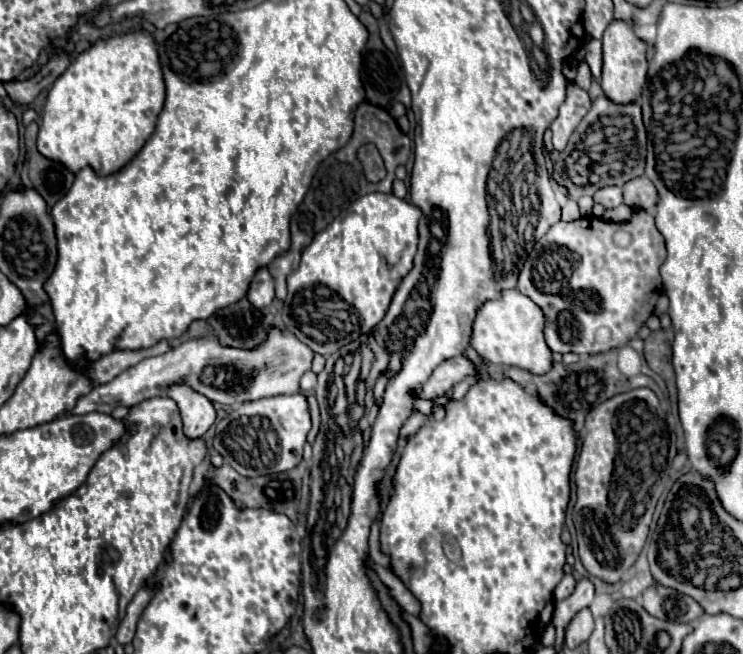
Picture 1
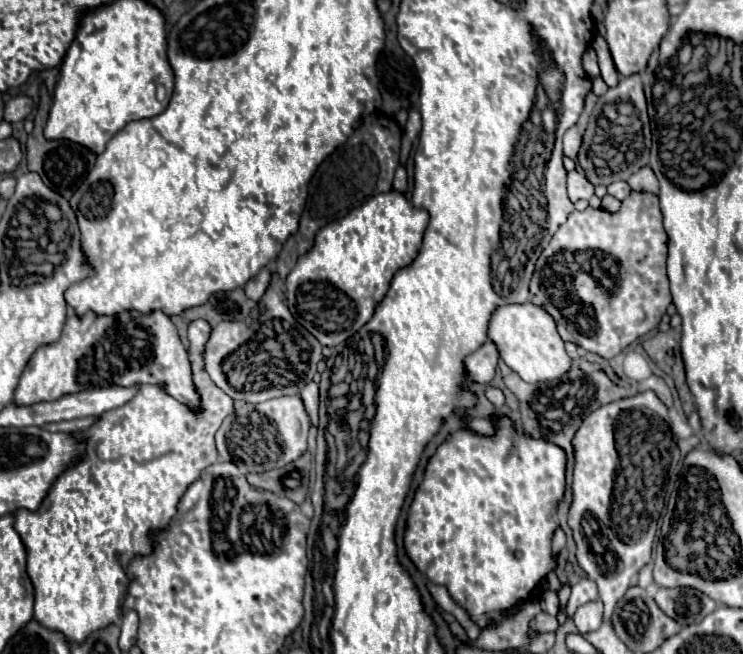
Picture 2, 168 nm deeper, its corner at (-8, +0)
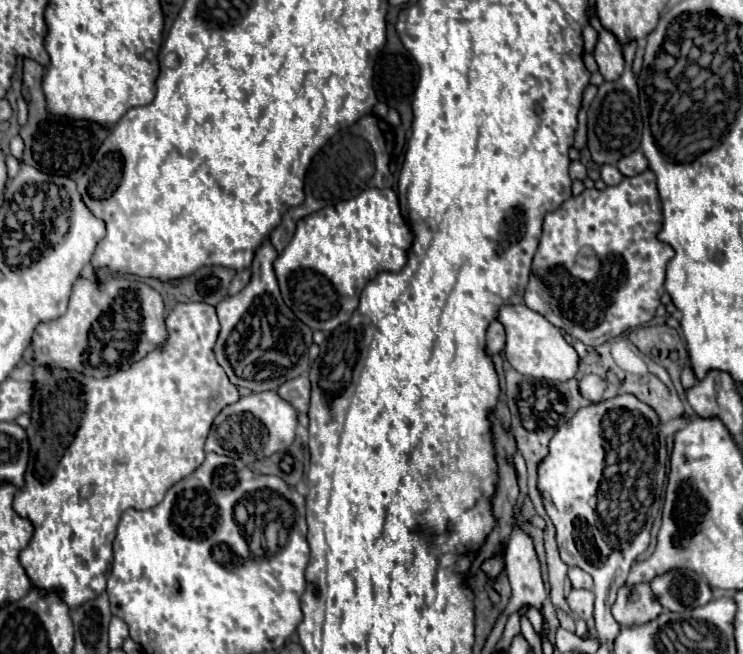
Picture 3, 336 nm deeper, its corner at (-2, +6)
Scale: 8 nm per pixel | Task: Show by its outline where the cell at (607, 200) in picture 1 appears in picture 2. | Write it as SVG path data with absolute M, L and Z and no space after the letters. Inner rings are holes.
M612 182L608 186L608 194L612 194L618 200L624 200L630 194L630 186L626 182Z

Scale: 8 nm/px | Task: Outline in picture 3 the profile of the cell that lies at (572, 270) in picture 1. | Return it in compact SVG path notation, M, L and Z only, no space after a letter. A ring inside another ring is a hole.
M650 170L634 178L624 178L618 186L608 186L606 190L592 188L584 190L580 196L572 196L544 218L542 238L524 292L524 304L588 346L600 346L624 334L628 328L650 322L664 294L666 264L674 256L672 248L656 238L660 224L660 196L656 192L656 178Z

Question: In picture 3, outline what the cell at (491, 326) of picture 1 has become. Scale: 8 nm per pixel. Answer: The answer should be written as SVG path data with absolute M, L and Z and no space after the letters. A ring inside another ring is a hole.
M524 304L502 306L498 310L498 322L502 322L506 330L506 360L520 374L546 378L546 380L570 380L578 368L576 350L564 340L562 332L552 326L542 314L526 308Z

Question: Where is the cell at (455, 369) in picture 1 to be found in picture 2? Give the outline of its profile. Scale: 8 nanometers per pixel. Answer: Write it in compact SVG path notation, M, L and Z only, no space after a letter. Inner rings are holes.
M486 342L482 344L482 348L478 348L474 354L470 354L464 364L466 364L466 374L468 374L468 382L490 382L494 378L496 366L498 366L498 348L494 346L494 342Z

